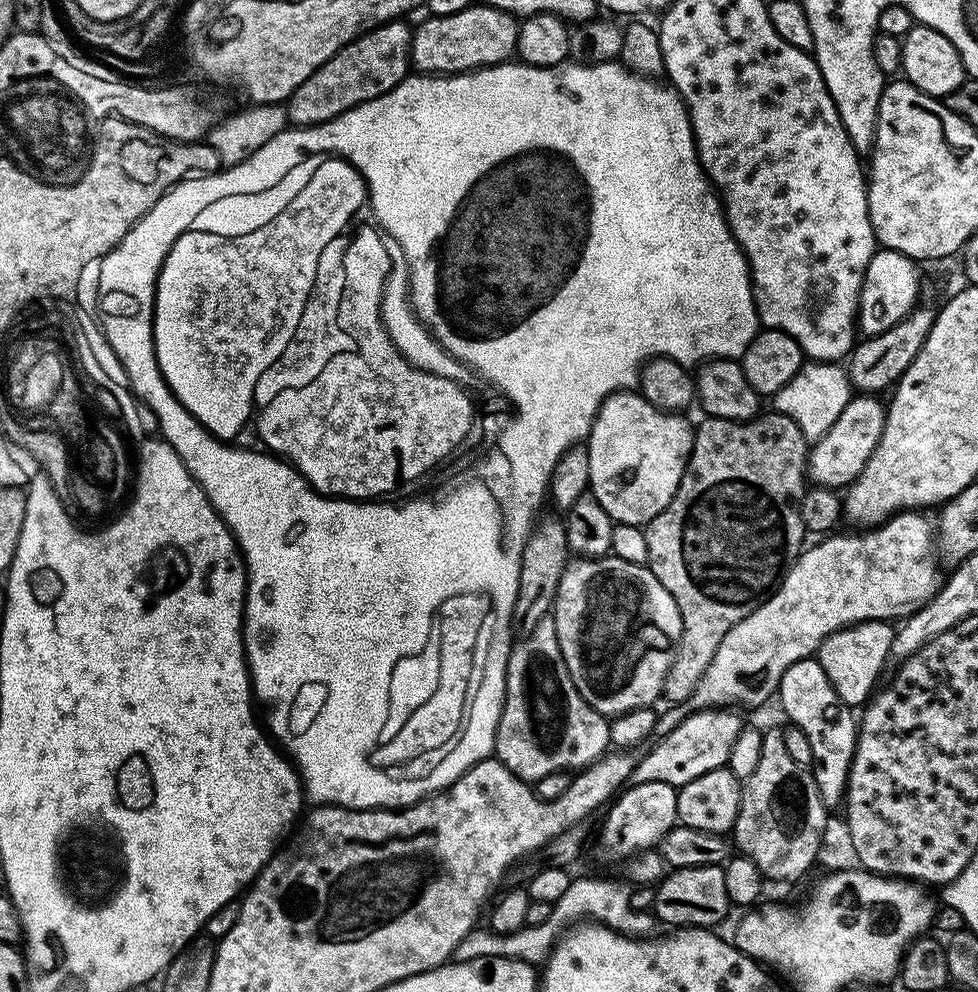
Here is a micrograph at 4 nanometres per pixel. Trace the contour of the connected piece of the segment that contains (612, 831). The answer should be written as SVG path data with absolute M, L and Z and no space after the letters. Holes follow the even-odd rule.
M646 782L627 787L611 805L612 810L604 820L600 844L608 856L628 856L652 850L670 829L677 827L677 789L666 782ZM616 804L616 805L615 805ZM632 852L632 853L631 853Z

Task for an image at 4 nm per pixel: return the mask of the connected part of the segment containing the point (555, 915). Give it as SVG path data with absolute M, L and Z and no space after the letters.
M584 876L581 880L573 879L566 894L562 894L560 901L553 904L552 913L550 918L546 918L546 922L542 922L538 926L525 926L510 934L493 932L487 927L484 929L483 926L477 926L466 934L466 938L462 938L462 942L458 942L454 953L455 959L457 961L477 960L478 958L497 956L540 966L551 956L552 949L556 947L565 929L573 922L580 922L585 918L592 922L602 923L614 932L620 932L624 936L633 938L644 938L655 933L652 932L658 927L655 915L651 911L639 912L632 905L631 890L633 891L633 889L627 883L625 884L620 880L595 880L592 876Z

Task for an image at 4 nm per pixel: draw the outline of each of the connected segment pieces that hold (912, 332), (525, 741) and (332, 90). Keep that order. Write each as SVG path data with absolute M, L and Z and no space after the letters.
M920 306L907 318L899 320L890 330L861 339L853 347L846 364L851 387L864 394L880 394L883 388L891 389L910 366L910 362L914 362L914 358L920 353L920 348L932 329L933 319L933 313L931 311L928 313Z
M550 614L546 618L542 618L542 622L538 622L538 626L534 626L534 630L530 630L528 636L517 639L515 643L513 643L512 653L508 655L508 673L506 674L506 686L504 687L504 709L500 711L500 721L496 727L495 759L507 766L516 777L525 782L535 782L555 772L579 770L587 765L593 764L598 757L603 756L605 752L609 751L610 741L608 739L608 725L609 721L606 717L600 712L596 712L586 703L582 698L582 694L578 694L578 690L566 670L566 662L562 658L562 650L558 646L558 630L556 629L555 615Z
M403 19L392 20L356 37L321 68L314 70L314 74L310 74L286 101L289 121L296 126L321 124L398 87L409 75L412 51L413 29L404 23Z

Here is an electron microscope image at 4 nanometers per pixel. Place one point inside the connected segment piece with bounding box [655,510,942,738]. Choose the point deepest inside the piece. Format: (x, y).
(891, 571)

